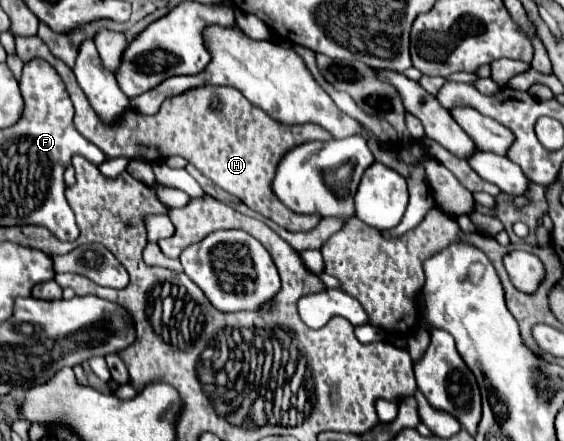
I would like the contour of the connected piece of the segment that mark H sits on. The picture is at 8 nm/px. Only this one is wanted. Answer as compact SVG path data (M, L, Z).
M36 35L30 39L16 39L16 53L24 63L32 61L34 57L40 57L56 69L74 103L76 115L73 122L76 129L90 143L94 143L106 157L146 157L150 161L160 161L172 155L180 155L188 163L198 167L218 187L238 197L244 205L272 219L280 227L288 231L310 231L318 225L318 219L314 219L314 215L292 215L292 211L286 211L286 207L282 207L282 203L274 199L270 183L274 179L274 165L278 163L284 151L306 141L330 139L330 135L326 135L322 127L292 125L292 129L288 131L266 111L252 105L234 87L198 87L194 91L188 91L186 95L166 99L154 117L140 115L130 109L124 113L120 123L108 126L94 115L94 109L86 103L86 95L82 95L82 89L78 87L74 73L60 59L48 55L48 47Z

